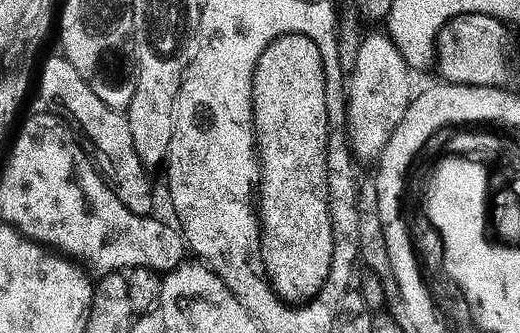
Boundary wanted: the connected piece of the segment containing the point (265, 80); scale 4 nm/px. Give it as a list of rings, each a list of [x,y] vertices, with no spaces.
[[[279,36],[262,54],[254,70],[253,118],[260,154],[260,253],[272,289],[285,304],[311,304],[330,278],[334,262],[334,226],[331,222],[327,180],[328,99],[322,50],[308,37]]]

